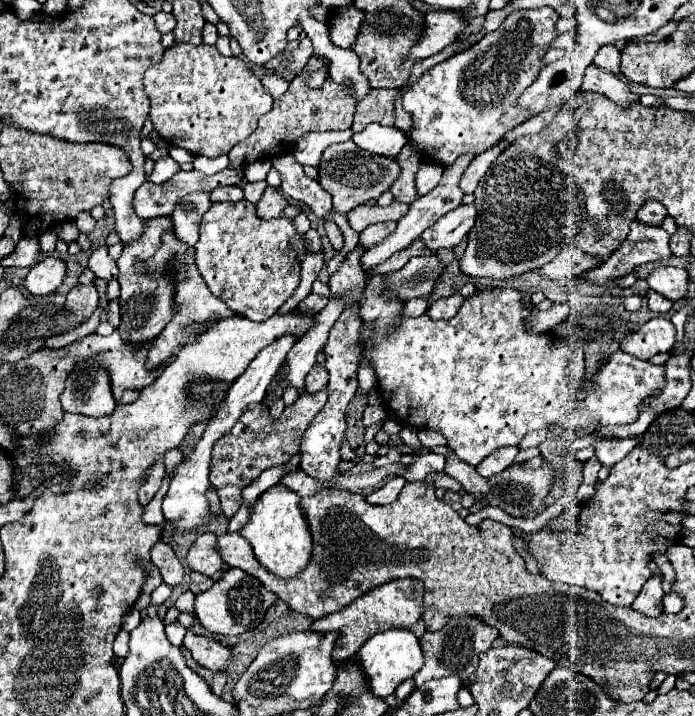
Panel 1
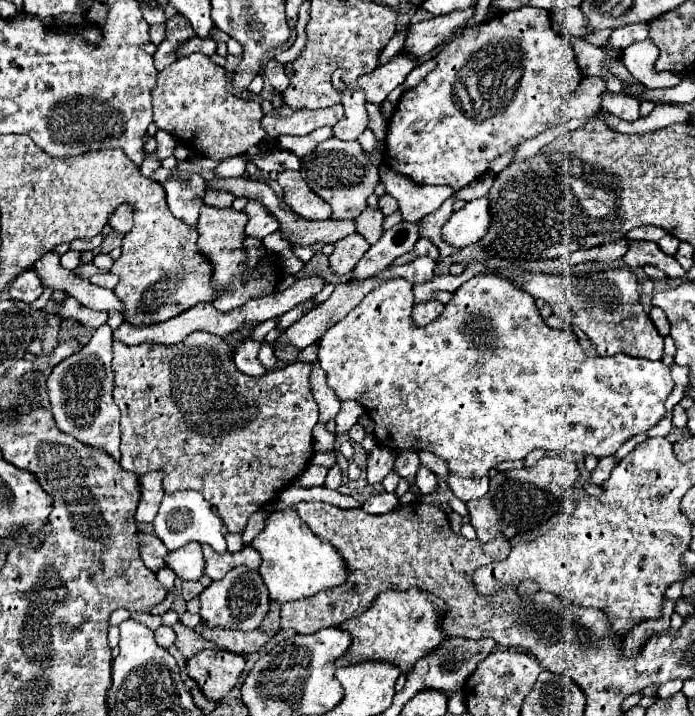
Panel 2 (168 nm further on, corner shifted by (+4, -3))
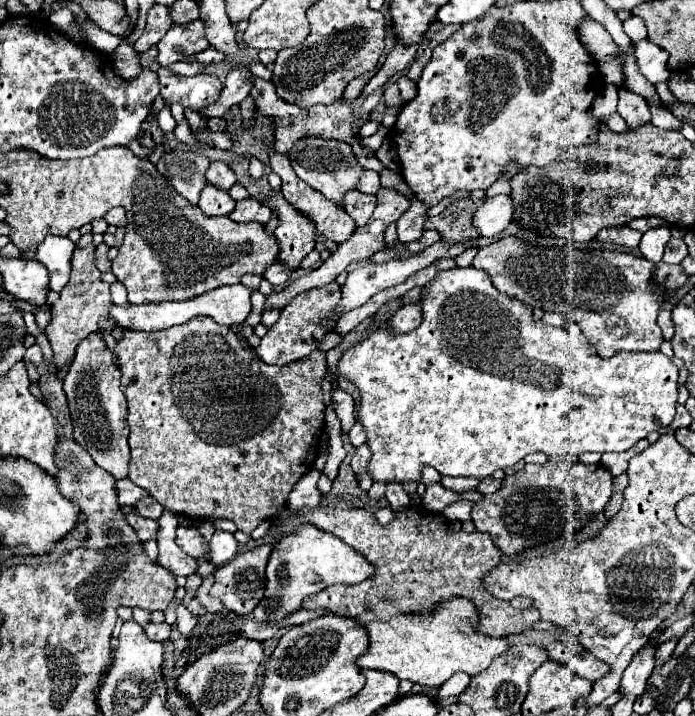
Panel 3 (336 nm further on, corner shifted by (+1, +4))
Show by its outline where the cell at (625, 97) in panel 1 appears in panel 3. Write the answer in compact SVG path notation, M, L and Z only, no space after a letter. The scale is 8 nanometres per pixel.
M627 89L619 91L619 115L625 119L629 129L637 129L639 125L651 123L651 111L647 107L647 101L641 95L635 95Z

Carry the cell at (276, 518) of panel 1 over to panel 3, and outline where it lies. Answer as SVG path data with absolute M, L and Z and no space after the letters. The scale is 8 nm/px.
M301 525L293 533L283 535L267 563L267 589L253 611L255 621L279 623L301 609L303 601L329 585L357 585L375 575L375 567L355 549L347 547L339 537L313 525Z

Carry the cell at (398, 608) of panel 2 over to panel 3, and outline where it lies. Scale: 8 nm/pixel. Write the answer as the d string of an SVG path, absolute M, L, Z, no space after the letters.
M461 597L441 603L425 619L415 615L397 615L391 621L373 621L365 625L369 633L369 649L357 659L357 665L361 669L387 671L399 679L409 679L411 683L429 687L441 687L457 671L477 675L489 667L493 657L501 655L511 645L505 637L497 639L479 633L477 623L479 613L475 605Z

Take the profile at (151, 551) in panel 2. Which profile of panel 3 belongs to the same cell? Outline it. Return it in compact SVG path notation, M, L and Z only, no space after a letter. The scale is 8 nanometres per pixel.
M133 511L125 513L125 519L127 519L127 523L137 531L137 535L139 535L141 541L147 541L149 537L153 537L153 535L157 533L157 527L159 527L159 525L157 525L157 521L153 521L153 519L141 517L141 515L133 513Z

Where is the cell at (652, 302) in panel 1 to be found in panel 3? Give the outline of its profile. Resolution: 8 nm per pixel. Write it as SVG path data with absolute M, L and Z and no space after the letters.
M663 309L661 313L659 313L659 327L661 327L661 331L663 331L663 339L665 341L671 341L673 339L673 335L675 335L675 323L671 321L671 313L667 311L667 309Z

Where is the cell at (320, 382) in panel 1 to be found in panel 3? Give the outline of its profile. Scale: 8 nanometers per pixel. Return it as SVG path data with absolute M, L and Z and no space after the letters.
M335 389L333 391L333 399L335 399L335 411L337 411L337 417L341 419L341 429L343 433L349 433L349 429L355 425L355 401L349 393L341 391L341 389Z

